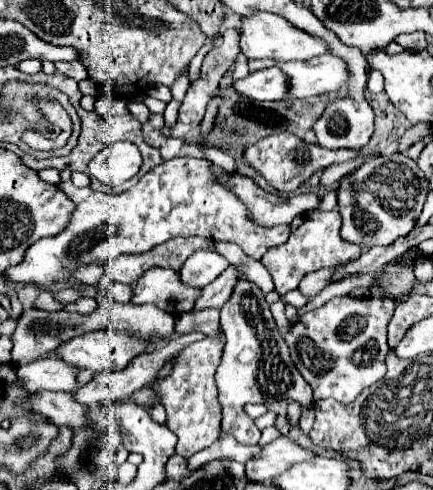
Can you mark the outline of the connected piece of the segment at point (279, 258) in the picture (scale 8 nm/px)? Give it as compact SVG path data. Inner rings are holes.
M337 211L305 213L303 217L297 217L291 223L291 235L283 245L277 245L277 249L269 249L263 255L261 261L271 273L275 289L279 291L281 297L291 289L297 289L297 285L309 271L317 271L317 269L331 267L335 263L343 263L343 261L351 261L359 257L361 247L343 241L339 235L339 227L341 227L341 215Z

